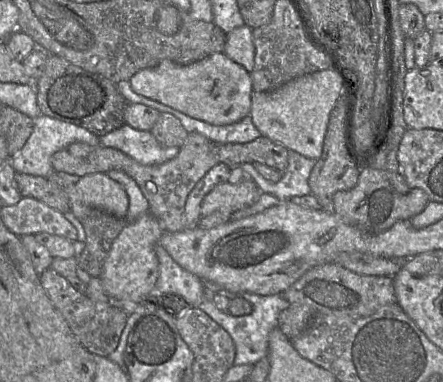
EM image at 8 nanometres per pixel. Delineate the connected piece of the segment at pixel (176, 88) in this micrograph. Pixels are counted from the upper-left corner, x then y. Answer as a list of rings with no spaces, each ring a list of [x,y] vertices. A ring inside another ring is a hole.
[[[223,52],[190,64],[163,60],[155,67],[136,73],[129,83],[135,93],[212,125],[238,122],[248,116],[251,109],[253,86],[250,73]]]

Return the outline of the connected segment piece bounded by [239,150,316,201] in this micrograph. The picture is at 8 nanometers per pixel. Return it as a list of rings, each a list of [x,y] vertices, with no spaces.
[[[289,150],[288,166],[282,173],[281,179],[276,183],[268,181],[261,176],[252,163],[244,163],[239,167],[248,174],[261,192],[271,194],[280,201],[289,201],[293,197],[311,194],[309,177],[315,162],[314,159]]]

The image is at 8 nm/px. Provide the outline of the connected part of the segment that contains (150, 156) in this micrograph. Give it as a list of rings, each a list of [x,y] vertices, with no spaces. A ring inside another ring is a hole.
[[[128,124],[101,136],[99,145],[117,149],[141,165],[162,164],[177,155],[178,147],[163,147],[150,131],[137,130]]]

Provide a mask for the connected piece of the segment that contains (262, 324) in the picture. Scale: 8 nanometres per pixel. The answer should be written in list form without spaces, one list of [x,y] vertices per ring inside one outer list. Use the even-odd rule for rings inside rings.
[[[204,283],[205,301],[203,301],[198,309],[205,312],[217,324],[219,324],[232,338],[235,346],[234,365],[251,365],[254,366],[261,358],[268,355],[268,337],[270,331],[278,325],[278,315],[281,311],[288,308],[290,303],[280,294],[262,296],[253,293],[243,293],[241,296],[249,301],[252,305],[252,312],[243,316],[232,316],[226,312],[217,309],[212,302],[216,293],[225,294],[229,299],[237,295],[230,294],[222,287],[213,283]]]

